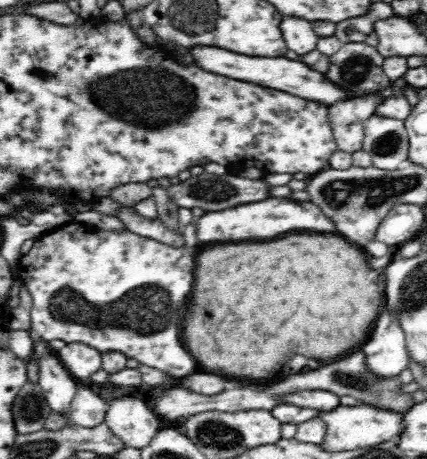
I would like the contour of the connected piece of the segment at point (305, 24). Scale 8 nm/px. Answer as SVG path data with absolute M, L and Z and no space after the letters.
M285 16L280 23L282 35L288 43L288 49L298 53L298 55L306 55L312 49L317 50L319 35L316 35L313 25L307 19L301 17Z

